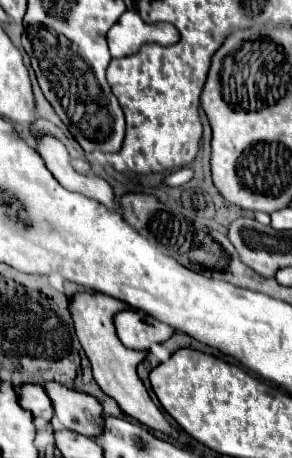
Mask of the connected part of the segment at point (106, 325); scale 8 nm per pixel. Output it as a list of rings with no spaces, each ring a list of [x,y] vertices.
[[[76,293],[70,307],[74,309],[72,319],[74,319],[74,327],[76,327],[76,337],[80,341],[80,345],[86,351],[86,357],[90,359],[92,365],[92,375],[96,379],[96,383],[100,385],[100,389],[110,395],[112,399],[116,399],[116,403],[120,405],[120,409],[138,419],[140,423],[152,427],[152,429],[160,429],[164,433],[170,433],[174,437],[180,437],[176,433],[174,427],[170,427],[170,423],[162,417],[162,413],[158,411],[158,407],[154,405],[154,401],[150,399],[146,387],[142,385],[140,377],[136,375],[136,365],[146,357],[146,353],[140,351],[132,351],[126,349],[120,339],[116,337],[116,327],[114,327],[114,315],[120,311],[128,311],[132,307],[128,307],[124,301],[118,301],[114,297],[108,295],[100,295],[100,293]]]

